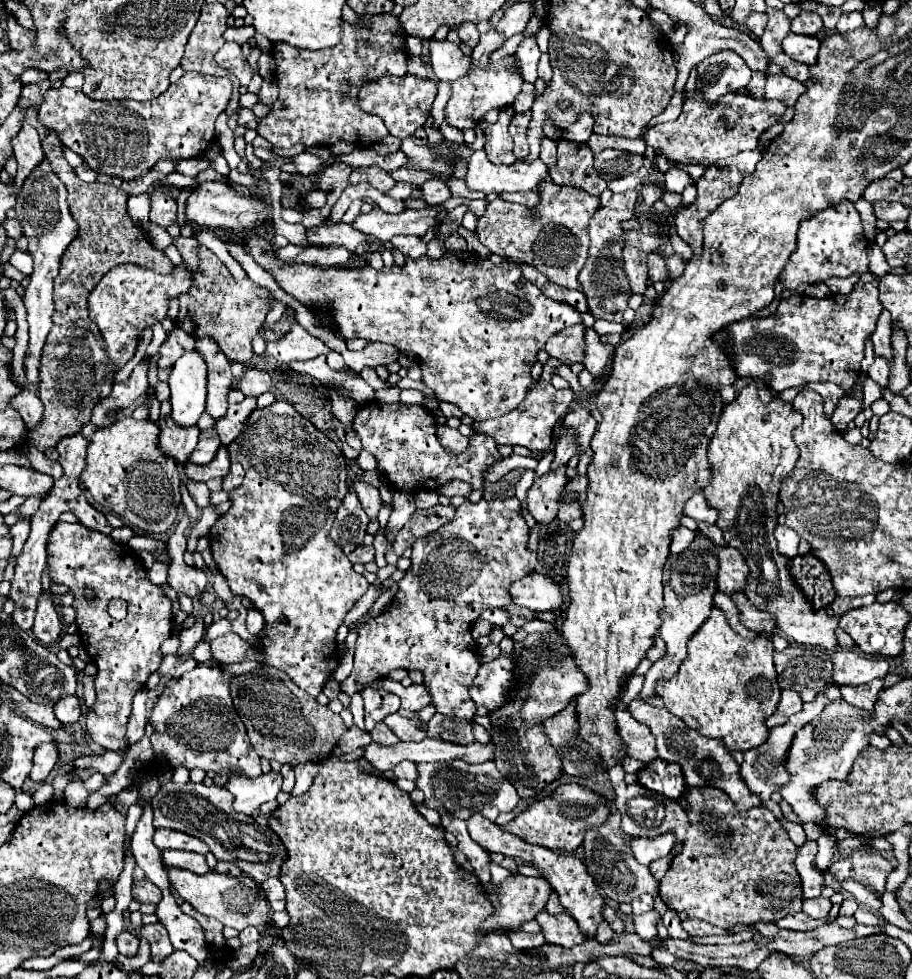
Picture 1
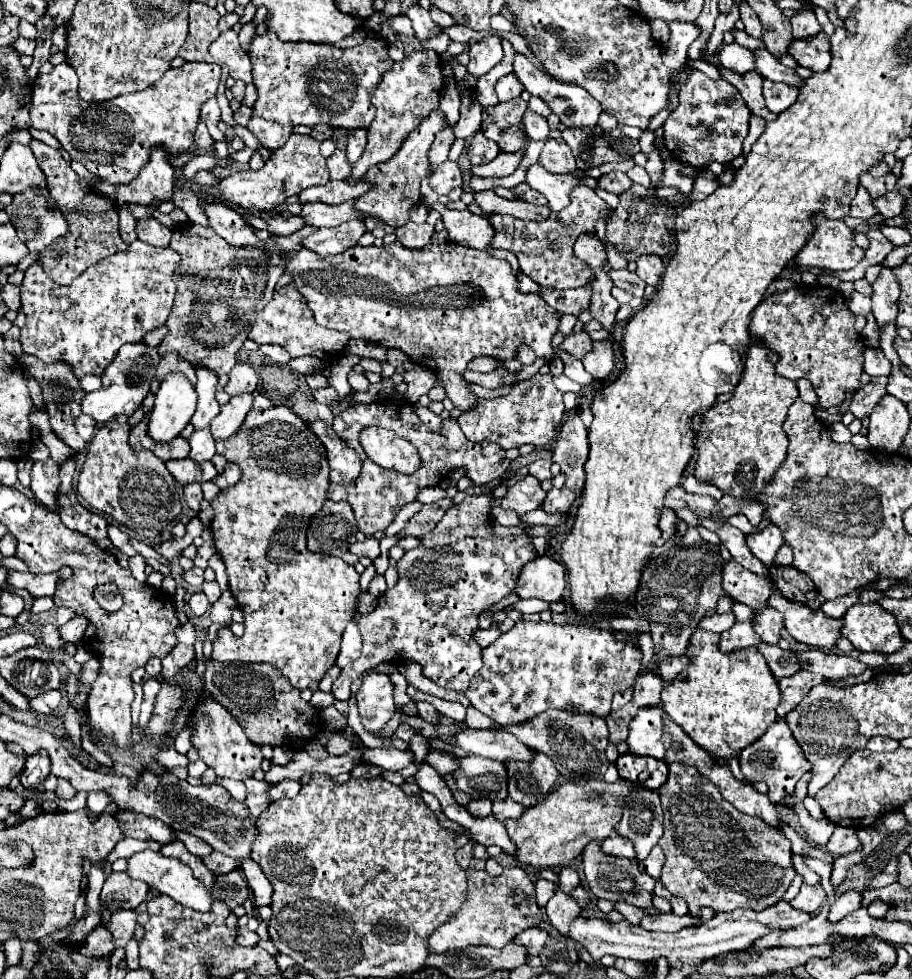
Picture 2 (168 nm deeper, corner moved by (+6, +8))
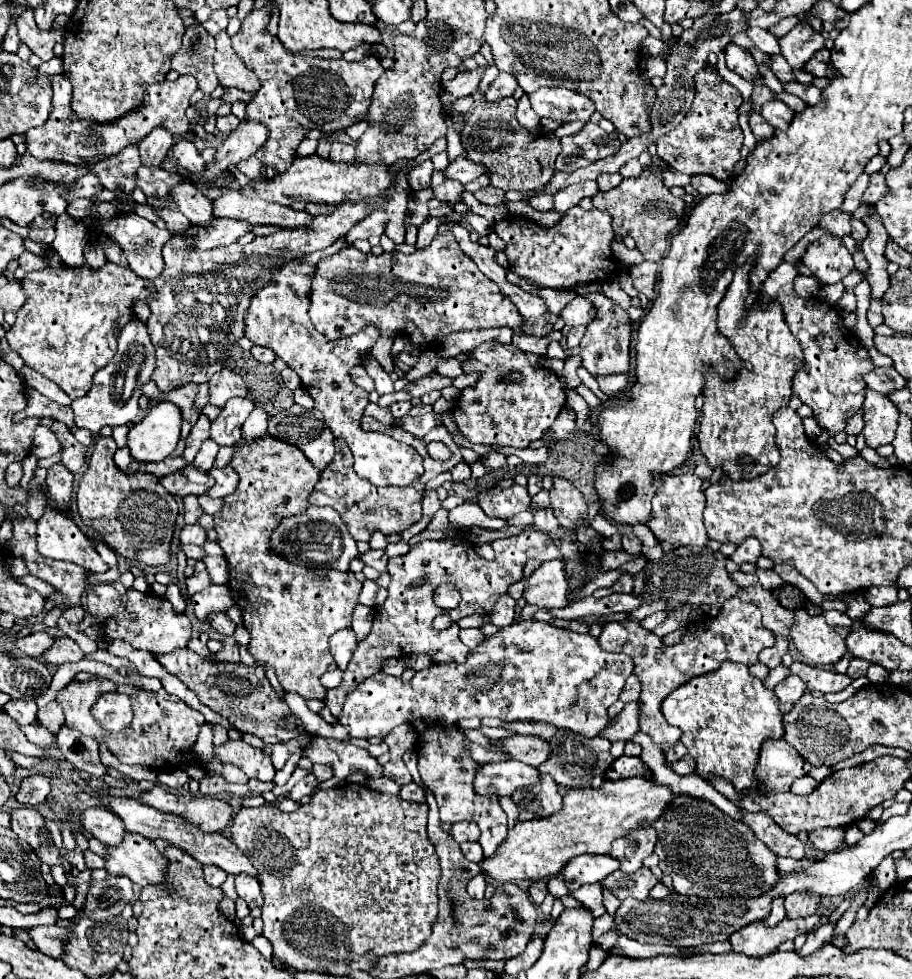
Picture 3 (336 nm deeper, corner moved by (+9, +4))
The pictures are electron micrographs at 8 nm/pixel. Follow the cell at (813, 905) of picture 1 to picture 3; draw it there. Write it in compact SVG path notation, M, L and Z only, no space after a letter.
M791 894L789 898L785 898L785 910L789 918L799 918L799 916L811 916L817 912L819 906L817 896L811 894Z

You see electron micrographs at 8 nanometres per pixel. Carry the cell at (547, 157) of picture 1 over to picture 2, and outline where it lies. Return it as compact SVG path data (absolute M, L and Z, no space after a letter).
M526 112L524 118L522 118L524 126L526 126L526 134L532 138L532 140L546 140L548 134L550 134L550 128L548 128L548 122L546 118L534 114L534 112Z

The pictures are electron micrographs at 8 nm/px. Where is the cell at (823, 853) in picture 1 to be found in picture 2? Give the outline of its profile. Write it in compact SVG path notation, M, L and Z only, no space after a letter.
M836 828L832 838L826 844L826 850L834 856L844 856L852 850L856 850L860 846L860 840L856 838L856 830L854 828Z

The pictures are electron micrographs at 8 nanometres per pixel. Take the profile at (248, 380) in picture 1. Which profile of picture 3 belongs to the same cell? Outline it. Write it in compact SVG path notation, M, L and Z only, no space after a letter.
M223 368L209 378L209 404L223 408L225 402L235 396L247 396L245 382L239 374Z

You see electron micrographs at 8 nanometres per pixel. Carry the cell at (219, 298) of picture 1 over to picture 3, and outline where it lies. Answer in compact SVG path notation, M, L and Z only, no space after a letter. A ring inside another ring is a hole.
M395 164L393 170L395 180L391 188L395 188L395 192L389 200L377 196L359 204L345 202L327 216L311 218L309 226L299 226L293 230L283 228L271 236L253 238L247 245L229 244L215 250L191 250L185 246L185 238L173 236L163 246L163 272L157 278L149 280L157 290L157 298L147 304L151 310L147 328L157 352L157 366L151 374L151 380L157 384L159 392L171 392L185 384L203 384L225 366L225 360L231 354L231 346L243 336L243 318L251 302L251 294L263 288L285 262L293 260L295 256L331 246L371 210L387 212L389 224L385 228L385 234L395 244L401 244L405 240L405 210L409 200L409 194L403 192L409 192L409 184L407 176L399 176L399 164ZM243 260L245 268L229 268L237 266L237 262ZM191 362L205 362L203 368L195 366L195 378Z

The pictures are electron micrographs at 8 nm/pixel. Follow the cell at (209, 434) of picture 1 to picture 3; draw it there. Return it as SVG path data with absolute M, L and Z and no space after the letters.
M211 438L205 440L203 446L201 446L201 450L197 452L197 456L195 456L195 460L193 460L193 466L199 468L199 470L203 470L203 472L209 472L209 470L213 468L217 450L219 450L219 446L217 446Z

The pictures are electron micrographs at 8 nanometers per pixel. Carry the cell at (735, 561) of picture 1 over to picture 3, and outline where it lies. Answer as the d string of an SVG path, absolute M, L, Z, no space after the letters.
M755 584L751 588L741 588L739 598L743 602L753 602L755 606L759 606L759 610L763 614L763 626L767 630L771 630L777 636L789 638L789 632L797 622L795 614L789 612L787 608L783 608L769 590L763 590L761 584Z

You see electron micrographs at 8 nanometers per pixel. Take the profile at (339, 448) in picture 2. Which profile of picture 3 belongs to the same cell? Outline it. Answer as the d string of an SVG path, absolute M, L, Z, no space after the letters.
M293 404L283 410L283 414L269 416L267 436L293 442L293 446L297 446L317 470L325 470L335 456L333 434L329 426L325 426L321 412L313 408Z

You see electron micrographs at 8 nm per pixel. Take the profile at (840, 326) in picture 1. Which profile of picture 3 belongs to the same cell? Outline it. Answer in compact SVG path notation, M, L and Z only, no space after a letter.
M783 262L769 274L765 286L761 286L761 298L765 298L765 302L777 300L781 304L785 322L803 348L807 362L803 362L801 370L793 378L793 394L799 396L803 404L813 408L813 418L823 430L837 436L845 428L847 420L863 406L863 376L875 366L869 358L869 350L863 348L859 338L843 326L843 316L829 302L821 302L819 298L801 298L795 294L795 276L795 266Z

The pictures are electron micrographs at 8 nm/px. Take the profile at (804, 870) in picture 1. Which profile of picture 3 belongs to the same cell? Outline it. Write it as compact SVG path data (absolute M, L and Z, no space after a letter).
M775 900L775 902L773 902L773 912L771 912L771 916L769 916L765 922L767 922L767 926L775 926L775 924L781 922L783 918L785 918L783 902L781 902L781 900Z

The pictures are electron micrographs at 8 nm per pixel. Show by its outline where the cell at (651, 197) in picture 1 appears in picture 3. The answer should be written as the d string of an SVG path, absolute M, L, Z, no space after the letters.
M633 158L633 160L629 160L629 162L625 162L623 166L621 166L621 170L619 170L619 174L623 176L623 178L635 178L637 174L641 174L641 164L639 164L639 160L637 158Z

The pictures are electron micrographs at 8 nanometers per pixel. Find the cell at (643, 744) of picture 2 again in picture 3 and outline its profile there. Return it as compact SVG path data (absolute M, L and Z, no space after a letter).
M737 596L725 600L721 612L717 616L709 616L709 620L703 622L701 626L697 626L697 622L691 622L687 626L687 632L683 632L683 638L673 646L665 646L663 638L645 630L639 620L609 622L603 626L603 632L599 634L597 640L601 648L607 652L625 652L633 658L635 664L633 674L641 682L639 726L657 744L661 742L675 744L680 741L681 729L669 724L661 714L661 702L675 688L679 688L681 684L689 682L695 676L717 670L725 660L751 666L757 662L757 654L763 648L775 644L775 636L769 634L769 630L763 628L761 624L761 612L757 610L757 606L749 602L741 602L741 598Z

